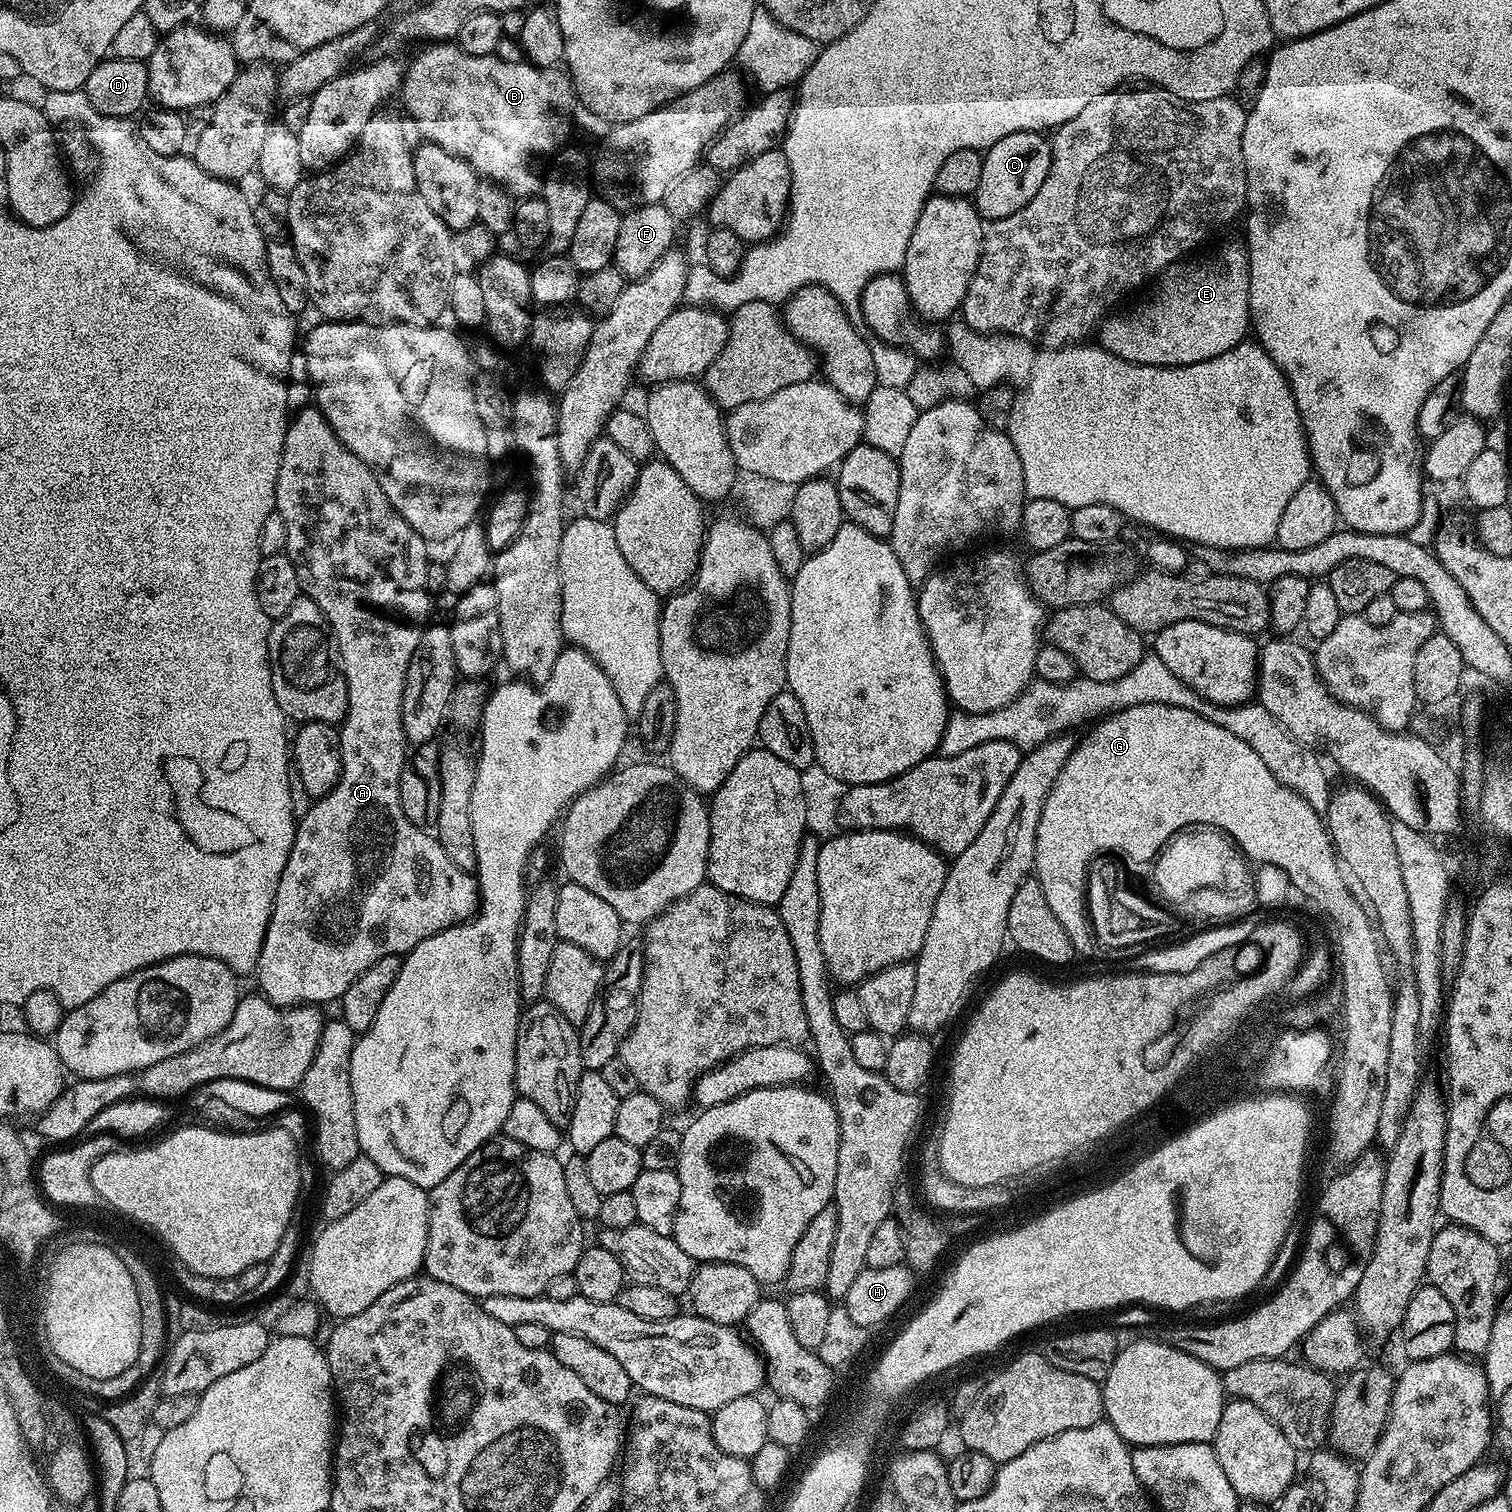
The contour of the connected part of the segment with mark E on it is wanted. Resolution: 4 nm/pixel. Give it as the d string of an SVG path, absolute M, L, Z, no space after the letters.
M1243 247L1228 248L1213 264L1188 264L1177 262L1164 269L1159 277L1160 292L1156 292L1145 304L1137 306L1125 316L1109 315L1099 325L1099 347L1126 362L1177 368L1194 362L1206 362L1206 358L1218 358L1234 346L1245 343L1250 332L1250 274L1248 273L1248 253Z

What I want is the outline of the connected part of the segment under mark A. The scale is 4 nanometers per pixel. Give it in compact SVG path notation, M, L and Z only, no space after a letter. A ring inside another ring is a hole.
M315 406L301 408L288 421L288 429L284 435L284 445L282 446L282 458L278 466L278 482L276 483L276 506L274 509L278 514L282 514L282 522L286 522L286 554L298 574L301 593L307 599L313 600L322 610L322 614L328 623L328 629L332 631L335 651L338 653L340 661L340 671L344 673L346 682L346 698L348 699L348 709L342 721L340 733L340 777L326 795L313 799L312 805L306 810L304 816L299 817L296 824L296 841L290 850L290 858L286 862L286 870L282 870L282 878L278 882L278 894L274 894L274 906L270 914L270 922L266 930L266 938L262 942L260 957L256 963L254 979L260 983L259 991L266 997L271 1004L277 1008L294 1008L297 1006L325 1006L331 1002L339 1001L341 996L346 994L350 982L358 978L378 958L387 956L403 957L405 954L414 950L418 942L438 934L442 930L452 928L455 924L462 924L471 921L478 911L478 885L473 873L464 872L450 858L446 858L446 850L442 850L440 843L436 841L435 835L431 831L414 826L406 814L402 814L402 798L398 794L398 782L402 778L402 766L406 762L404 748L406 741L402 730L402 694L406 686L406 670L410 666L410 658L414 658L414 650L418 650L420 635L424 632L429 623L428 611L432 608L433 593L428 590L428 557L429 541L422 539L390 506L390 498L382 494L382 486L354 454L342 446L338 434L326 422L326 418L320 413L320 409Z

